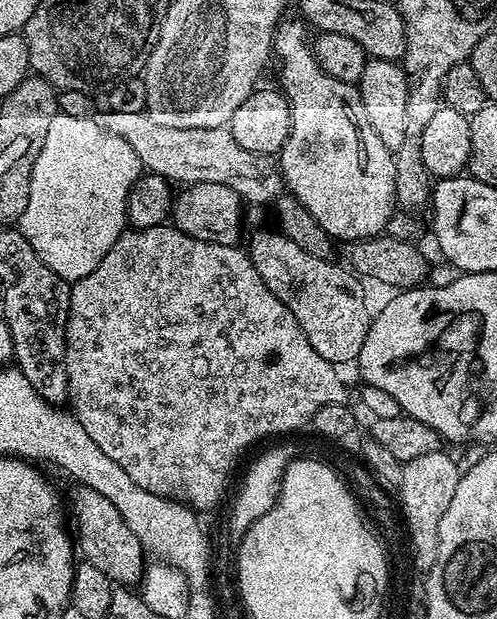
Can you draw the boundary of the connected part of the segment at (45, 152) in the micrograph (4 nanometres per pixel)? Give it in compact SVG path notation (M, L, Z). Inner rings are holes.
M59 113L48 125L48 137L32 165L32 177L28 185L28 205L16 221L17 230L36 249L36 257L44 261L54 273L69 283L75 283L92 273L100 261L116 245L123 231L127 230L126 206L129 191L143 174L142 163L132 150L132 145L116 133L108 133L98 124L97 118L68 117Z

